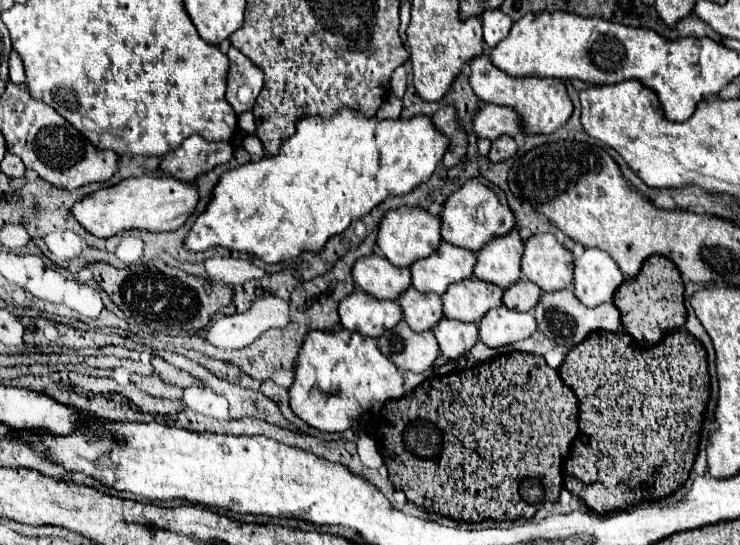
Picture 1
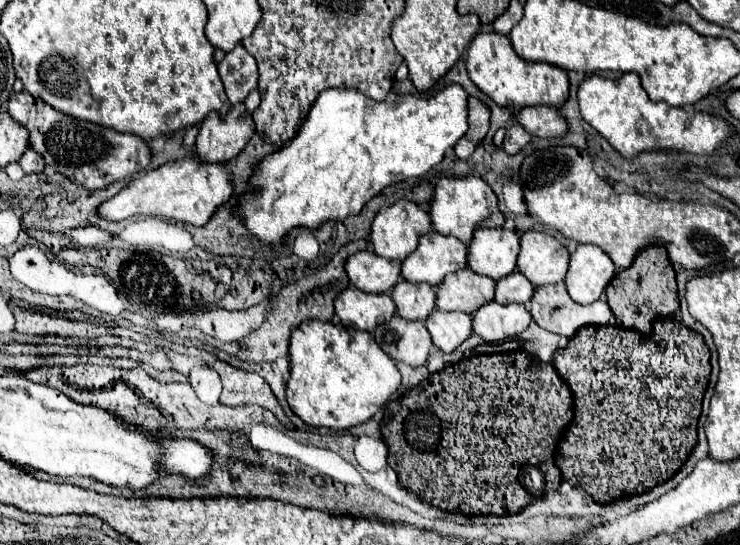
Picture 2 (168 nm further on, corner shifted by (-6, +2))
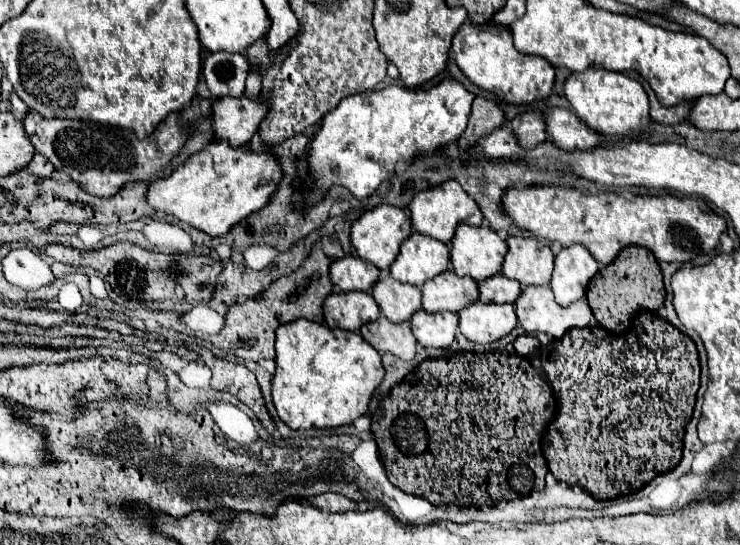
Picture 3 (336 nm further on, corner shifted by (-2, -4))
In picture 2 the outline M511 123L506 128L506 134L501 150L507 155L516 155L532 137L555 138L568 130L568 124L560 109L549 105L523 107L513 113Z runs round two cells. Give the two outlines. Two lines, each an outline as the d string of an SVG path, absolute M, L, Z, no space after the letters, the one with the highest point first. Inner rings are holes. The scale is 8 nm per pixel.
M549 105L523 107L514 112L512 118L512 123L521 125L532 137L552 139L562 136L568 130L560 109Z
M511 122L506 128L501 150L506 152L507 155L516 155L531 142L531 139L532 136L521 125Z

